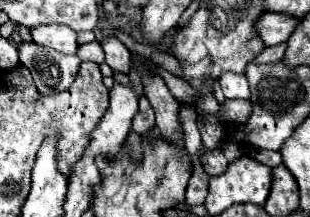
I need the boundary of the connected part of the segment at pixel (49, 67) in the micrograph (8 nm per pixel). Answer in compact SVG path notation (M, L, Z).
M21 44L19 60L31 70L33 82L41 94L53 94L69 88L77 78L81 64L77 54L59 54L57 50L39 44Z

